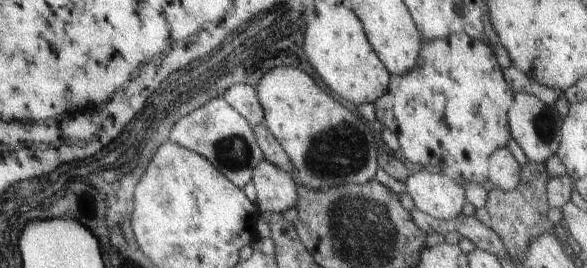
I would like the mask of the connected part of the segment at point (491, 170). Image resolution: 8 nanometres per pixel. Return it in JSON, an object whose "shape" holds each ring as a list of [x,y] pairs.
{"shape":[[[507,146],[498,148],[490,154],[487,161],[487,179],[496,188],[513,190],[520,181],[521,167],[514,160]]]}

